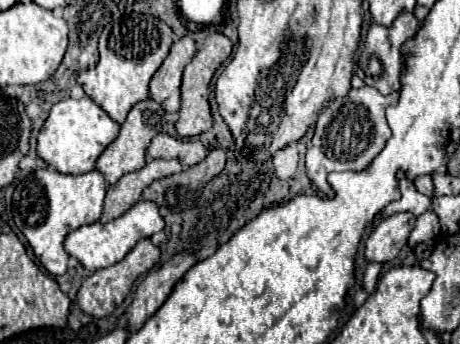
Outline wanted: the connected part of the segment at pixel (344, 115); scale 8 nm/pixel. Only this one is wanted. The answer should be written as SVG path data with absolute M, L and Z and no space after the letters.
M363 86L359 90L351 90L345 98L333 100L327 110L319 116L315 136L311 140L311 148L305 156L307 176L319 188L321 194L331 196L333 190L327 182L329 172L335 170L363 170L371 164L371 160L381 152L389 138L389 126L385 120L385 108L397 104L399 92L383 96L379 90L371 86Z

